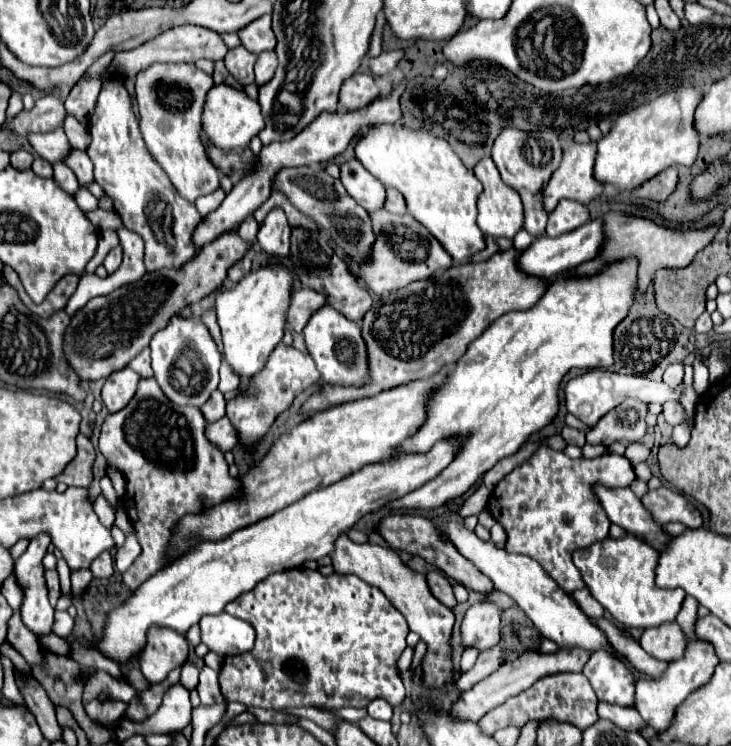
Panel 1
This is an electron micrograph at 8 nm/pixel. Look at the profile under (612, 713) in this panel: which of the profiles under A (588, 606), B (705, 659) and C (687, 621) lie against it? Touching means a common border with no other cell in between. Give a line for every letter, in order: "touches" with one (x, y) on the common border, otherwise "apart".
A: apart
B: touches (640, 715)
C: apart

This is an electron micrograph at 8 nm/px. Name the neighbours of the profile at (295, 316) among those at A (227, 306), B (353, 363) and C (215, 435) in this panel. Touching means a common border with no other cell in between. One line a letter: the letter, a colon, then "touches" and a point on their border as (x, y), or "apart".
A: touches (288, 306)
B: touches (310, 317)
C: apart

